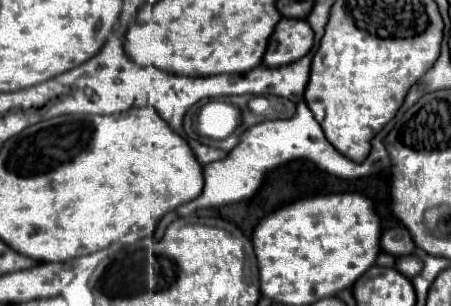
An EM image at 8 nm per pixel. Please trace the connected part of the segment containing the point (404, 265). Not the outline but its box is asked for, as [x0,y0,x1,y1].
[394,255,422,277]

